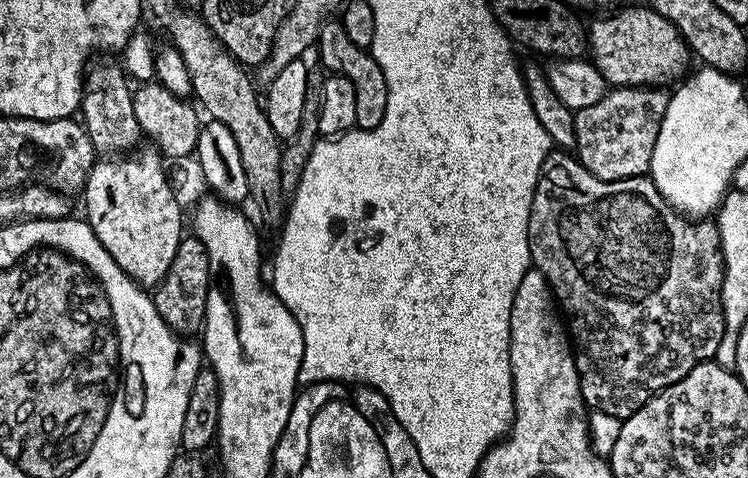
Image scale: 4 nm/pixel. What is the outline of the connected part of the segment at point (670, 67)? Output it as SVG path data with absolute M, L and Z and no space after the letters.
M647 6L615 12L601 15L604 16L601 20L589 23L586 28L587 51L592 65L609 85L630 88L668 86L671 80L679 81L689 71L689 46L680 36L680 31L666 18L662 18L662 14Z

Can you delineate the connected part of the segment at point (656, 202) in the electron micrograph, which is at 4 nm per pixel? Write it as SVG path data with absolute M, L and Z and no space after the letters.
M553 150L549 152L548 157L542 162L542 170L540 171L540 177L536 183L534 198L532 199L532 205L530 206L530 218L528 219L528 245L530 246L530 254L532 255L531 267L535 269L535 271L542 273L546 278L548 285L552 287L552 294L556 297L559 311L562 313L563 319L566 321L566 327L570 333L570 343L574 349L574 355L576 358L576 369L580 375L580 399L585 405L587 405L587 407L589 404L589 409L591 409L592 412L601 412L607 416L616 416L621 422L623 422L628 416L634 414L640 407L642 407L646 401L651 399L652 396L655 396L656 393L671 386L671 384L678 382L680 379L685 378L686 374L689 374L699 364L711 361L713 357L715 357L724 330L723 306L720 304L720 291L723 288L724 258L723 250L720 248L719 230L717 225L713 223L711 219L704 218L699 222L689 222L685 217L681 216L675 208L671 208L671 206L662 198L662 194L656 189L654 182L647 175L626 178L625 180L603 180L594 174L590 174L590 170L586 170L582 167L579 159L577 159L575 155L569 154L564 150Z

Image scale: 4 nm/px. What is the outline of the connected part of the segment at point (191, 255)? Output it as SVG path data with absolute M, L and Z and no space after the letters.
M194 234L185 235L178 242L178 250L174 254L174 262L170 262L170 270L166 270L159 284L155 285L152 301L166 326L181 338L192 338L203 329L204 315L208 292L212 288L212 271L210 270L210 254L206 254L206 246Z

